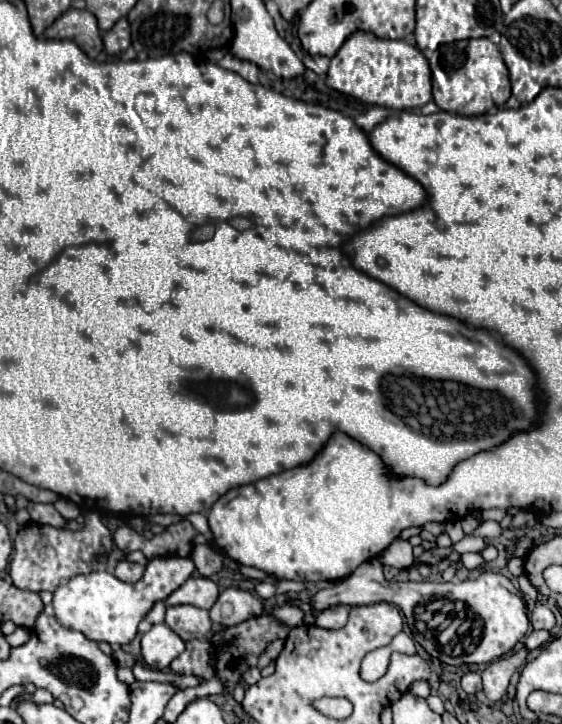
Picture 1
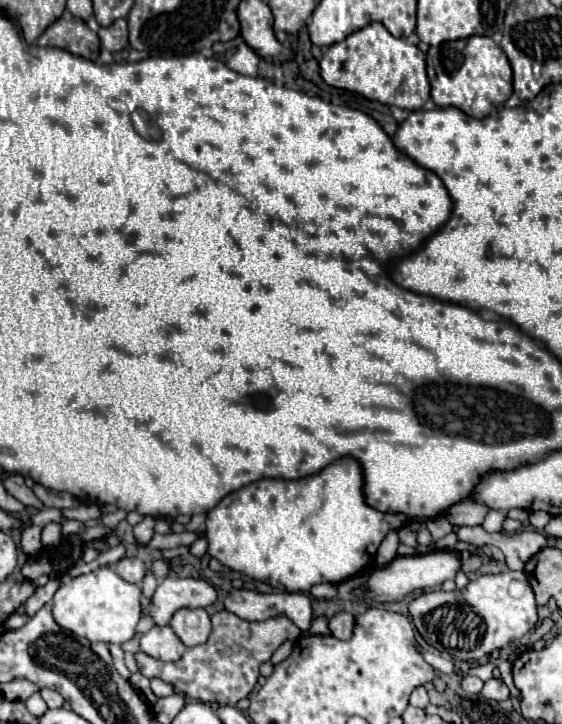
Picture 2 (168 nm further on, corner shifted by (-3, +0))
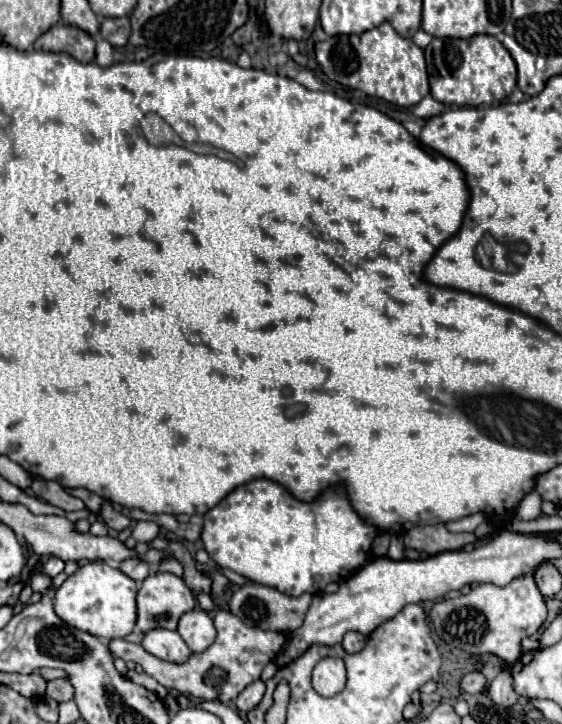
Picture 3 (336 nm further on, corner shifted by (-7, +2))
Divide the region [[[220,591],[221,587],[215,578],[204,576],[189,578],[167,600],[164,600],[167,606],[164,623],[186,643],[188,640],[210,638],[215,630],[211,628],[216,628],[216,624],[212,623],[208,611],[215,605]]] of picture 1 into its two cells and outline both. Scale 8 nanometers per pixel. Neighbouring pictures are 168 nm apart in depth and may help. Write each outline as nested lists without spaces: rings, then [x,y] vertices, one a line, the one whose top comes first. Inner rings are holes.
[[[197,576],[189,578],[164,602],[166,606],[192,604],[192,606],[209,611],[219,598],[220,591],[221,587],[218,586],[215,578]]]
[[[192,604],[167,606],[164,623],[186,643],[188,640],[210,638],[215,630],[211,630],[211,628],[216,628],[216,624],[212,623],[209,612],[204,610],[204,608],[192,606]]]

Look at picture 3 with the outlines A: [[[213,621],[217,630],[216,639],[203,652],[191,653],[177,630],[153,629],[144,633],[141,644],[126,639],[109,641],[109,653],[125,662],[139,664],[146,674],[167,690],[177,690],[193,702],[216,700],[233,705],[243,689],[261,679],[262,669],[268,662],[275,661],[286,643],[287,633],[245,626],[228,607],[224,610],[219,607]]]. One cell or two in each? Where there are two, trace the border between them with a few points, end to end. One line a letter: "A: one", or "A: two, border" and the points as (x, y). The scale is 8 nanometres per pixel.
A: two, border (141, 644), (147, 651), (157, 657), (177, 663), (184, 661), (190, 652)

